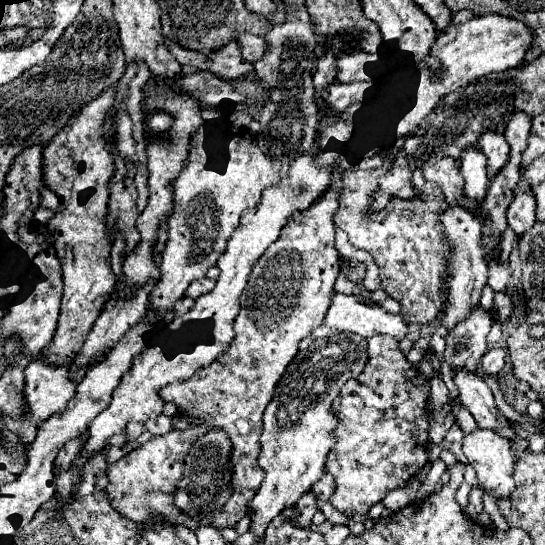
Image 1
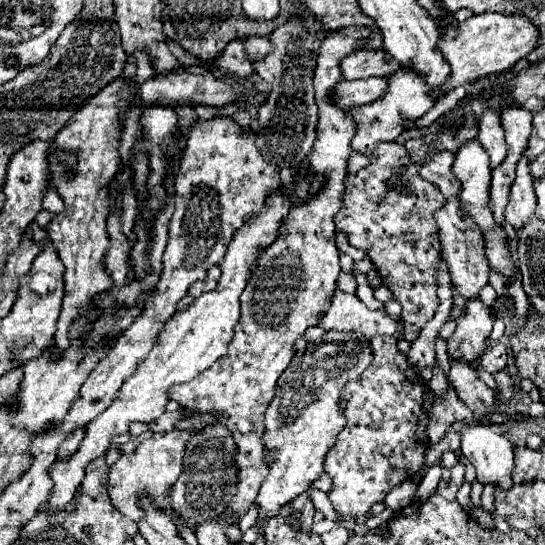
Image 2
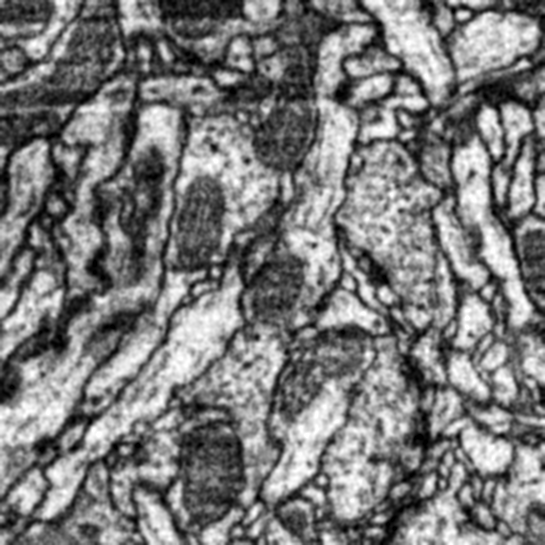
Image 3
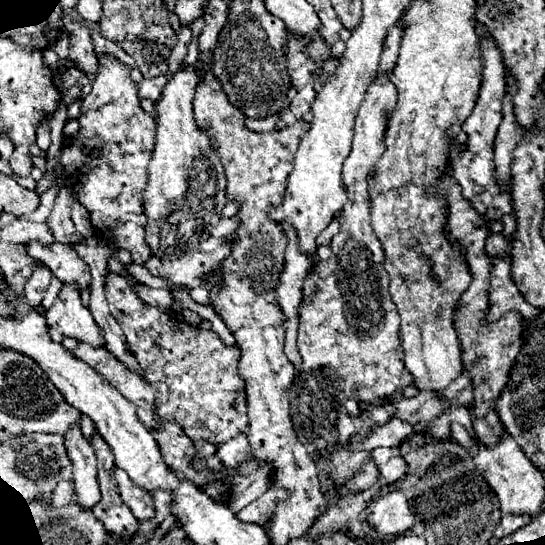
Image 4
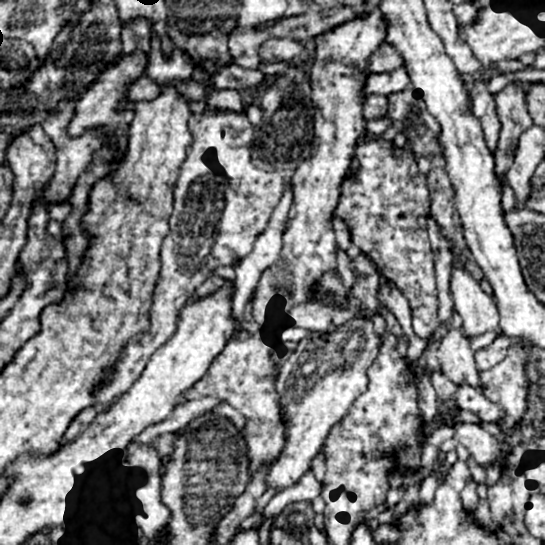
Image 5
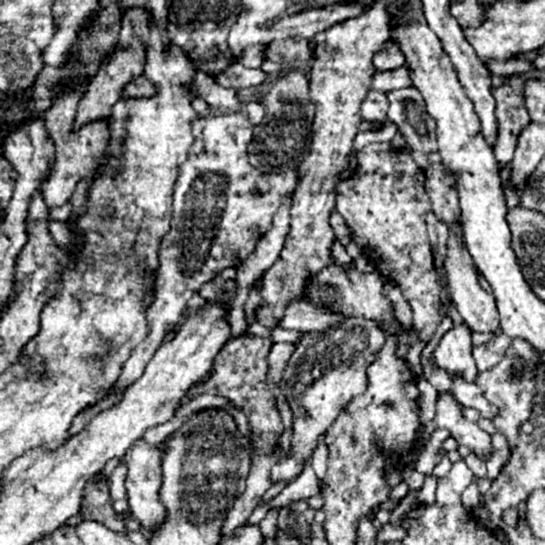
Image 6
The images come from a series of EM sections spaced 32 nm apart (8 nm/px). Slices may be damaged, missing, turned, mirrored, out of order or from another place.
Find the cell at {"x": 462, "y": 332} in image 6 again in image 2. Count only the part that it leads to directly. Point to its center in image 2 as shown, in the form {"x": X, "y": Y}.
{"x": 471, "y": 391}

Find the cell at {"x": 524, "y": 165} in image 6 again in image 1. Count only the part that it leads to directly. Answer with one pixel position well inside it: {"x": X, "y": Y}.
{"x": 522, "y": 212}

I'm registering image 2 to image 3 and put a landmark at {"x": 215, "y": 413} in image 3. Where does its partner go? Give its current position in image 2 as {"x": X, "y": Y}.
{"x": 215, "y": 413}

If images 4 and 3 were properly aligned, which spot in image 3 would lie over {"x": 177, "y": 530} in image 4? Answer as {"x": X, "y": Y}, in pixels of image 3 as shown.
{"x": 464, "y": 75}

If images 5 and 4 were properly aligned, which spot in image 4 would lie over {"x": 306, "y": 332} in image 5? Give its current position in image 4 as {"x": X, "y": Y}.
{"x": 218, "y": 231}

